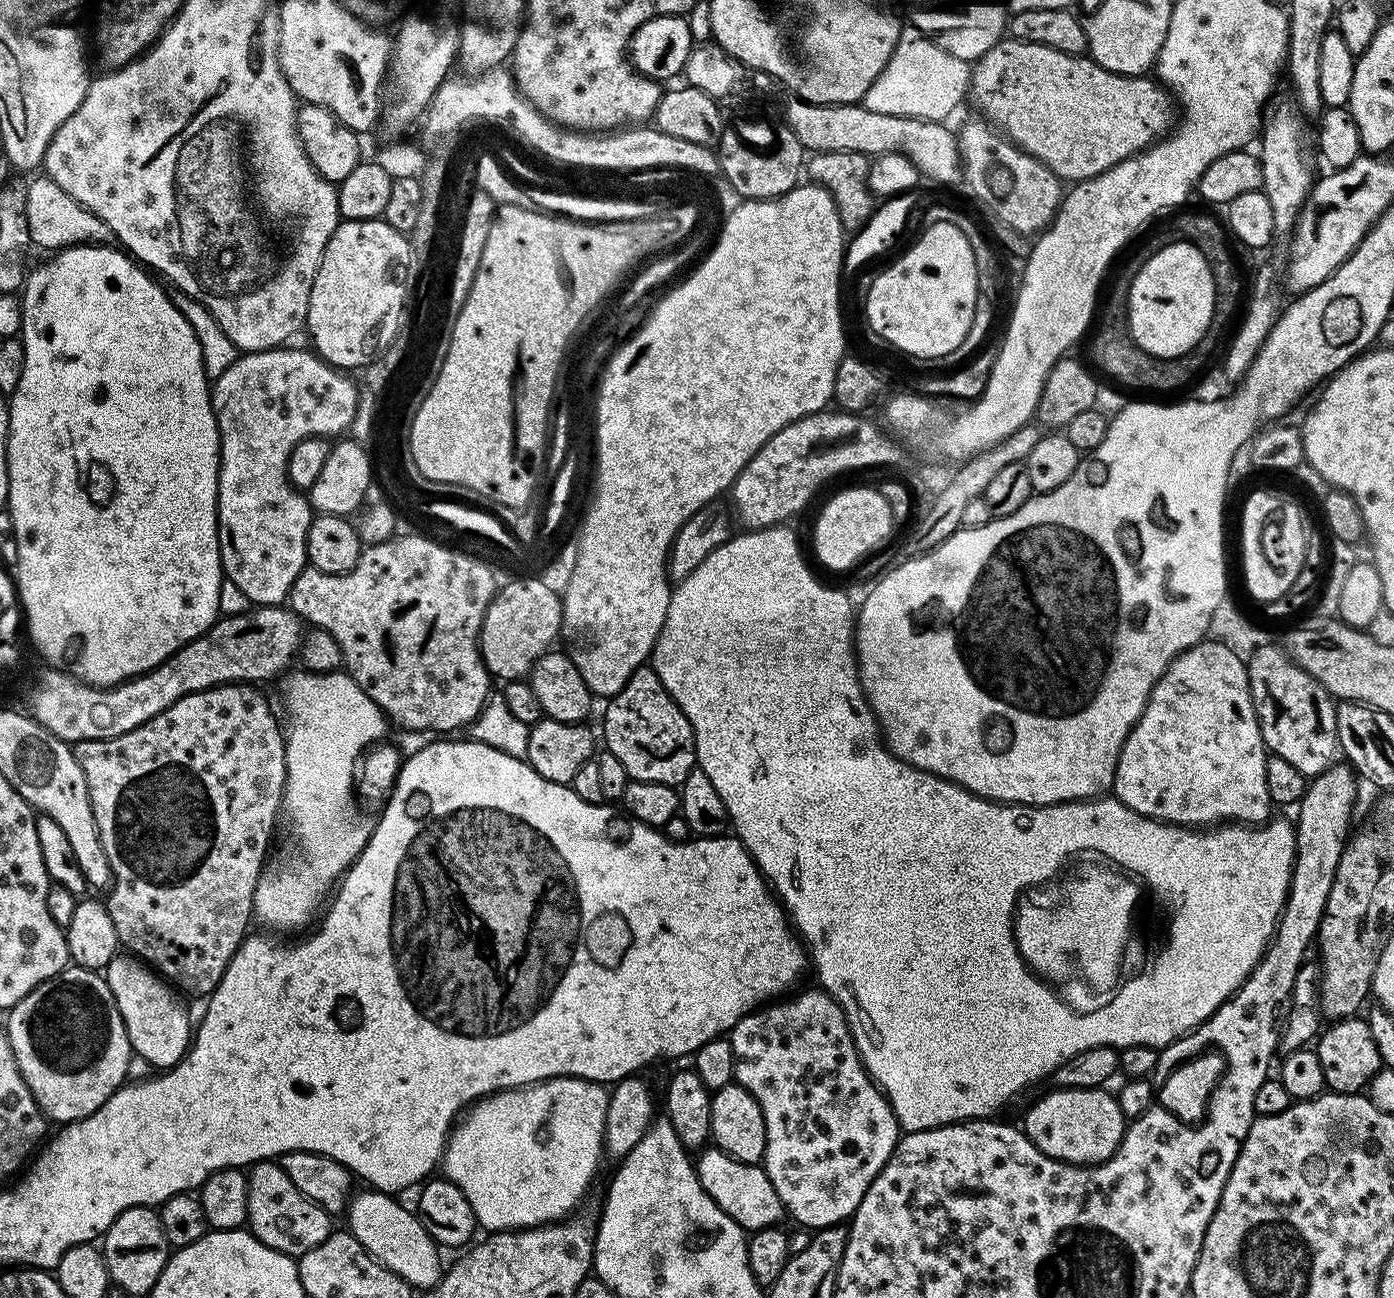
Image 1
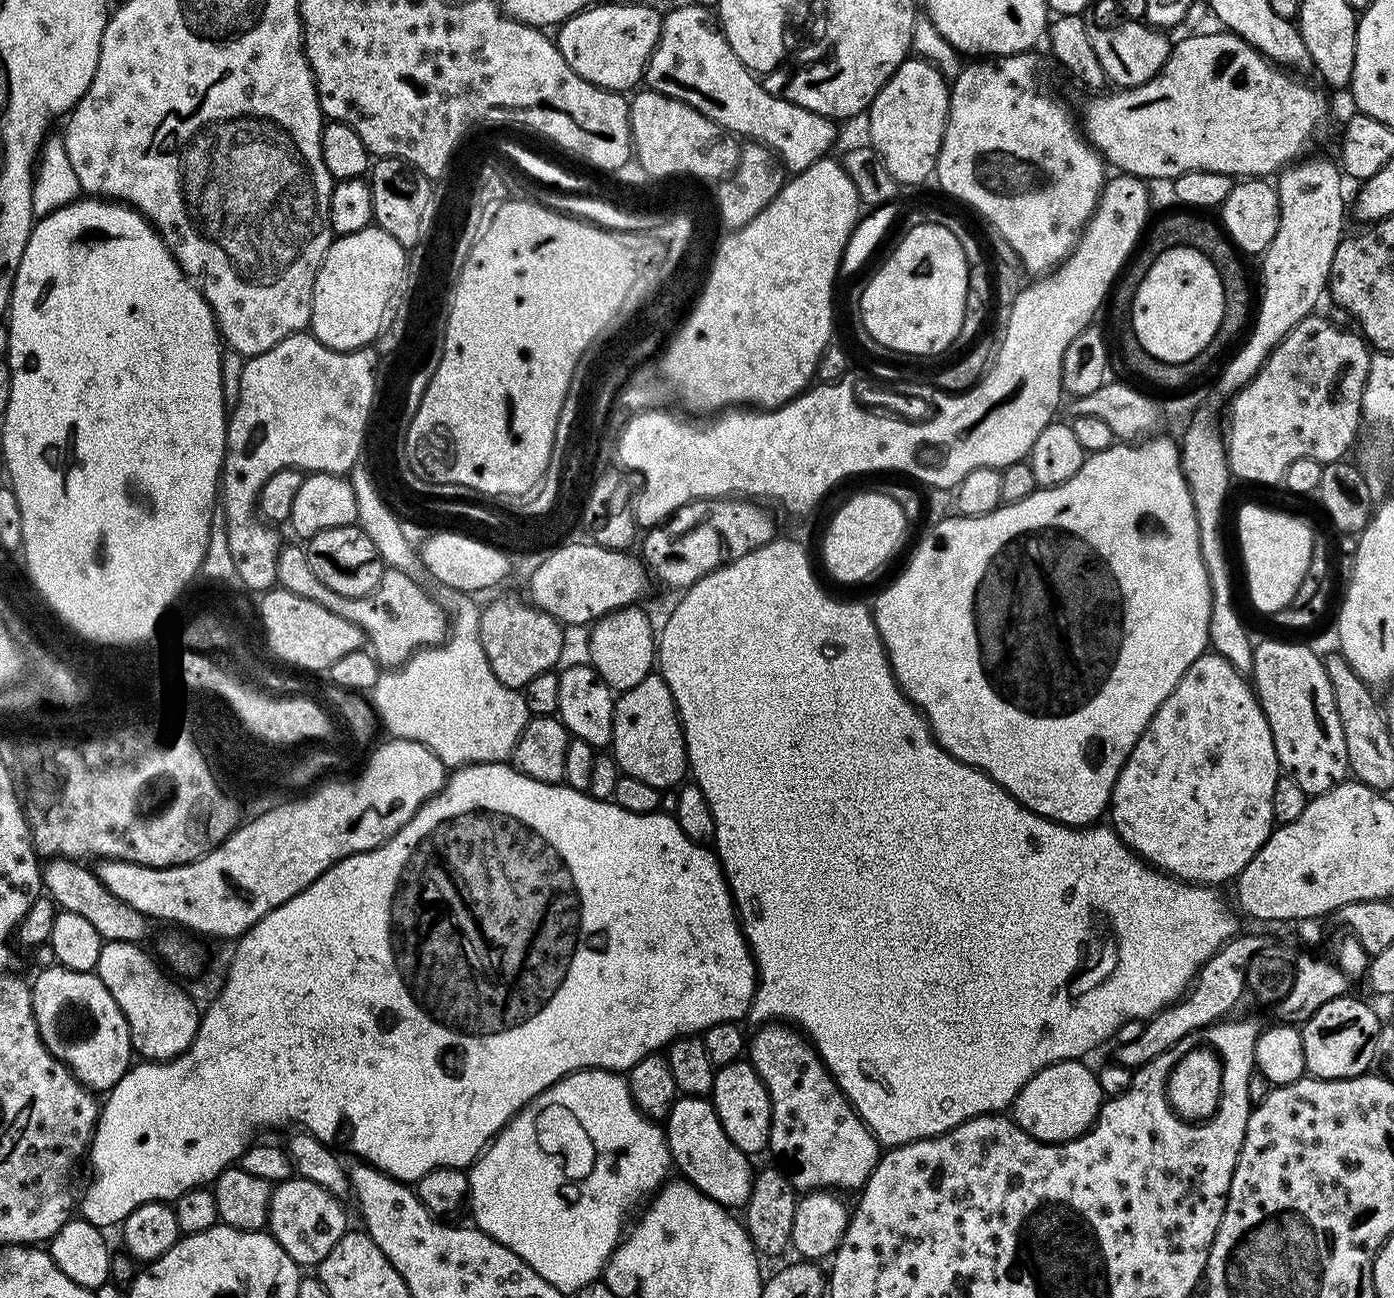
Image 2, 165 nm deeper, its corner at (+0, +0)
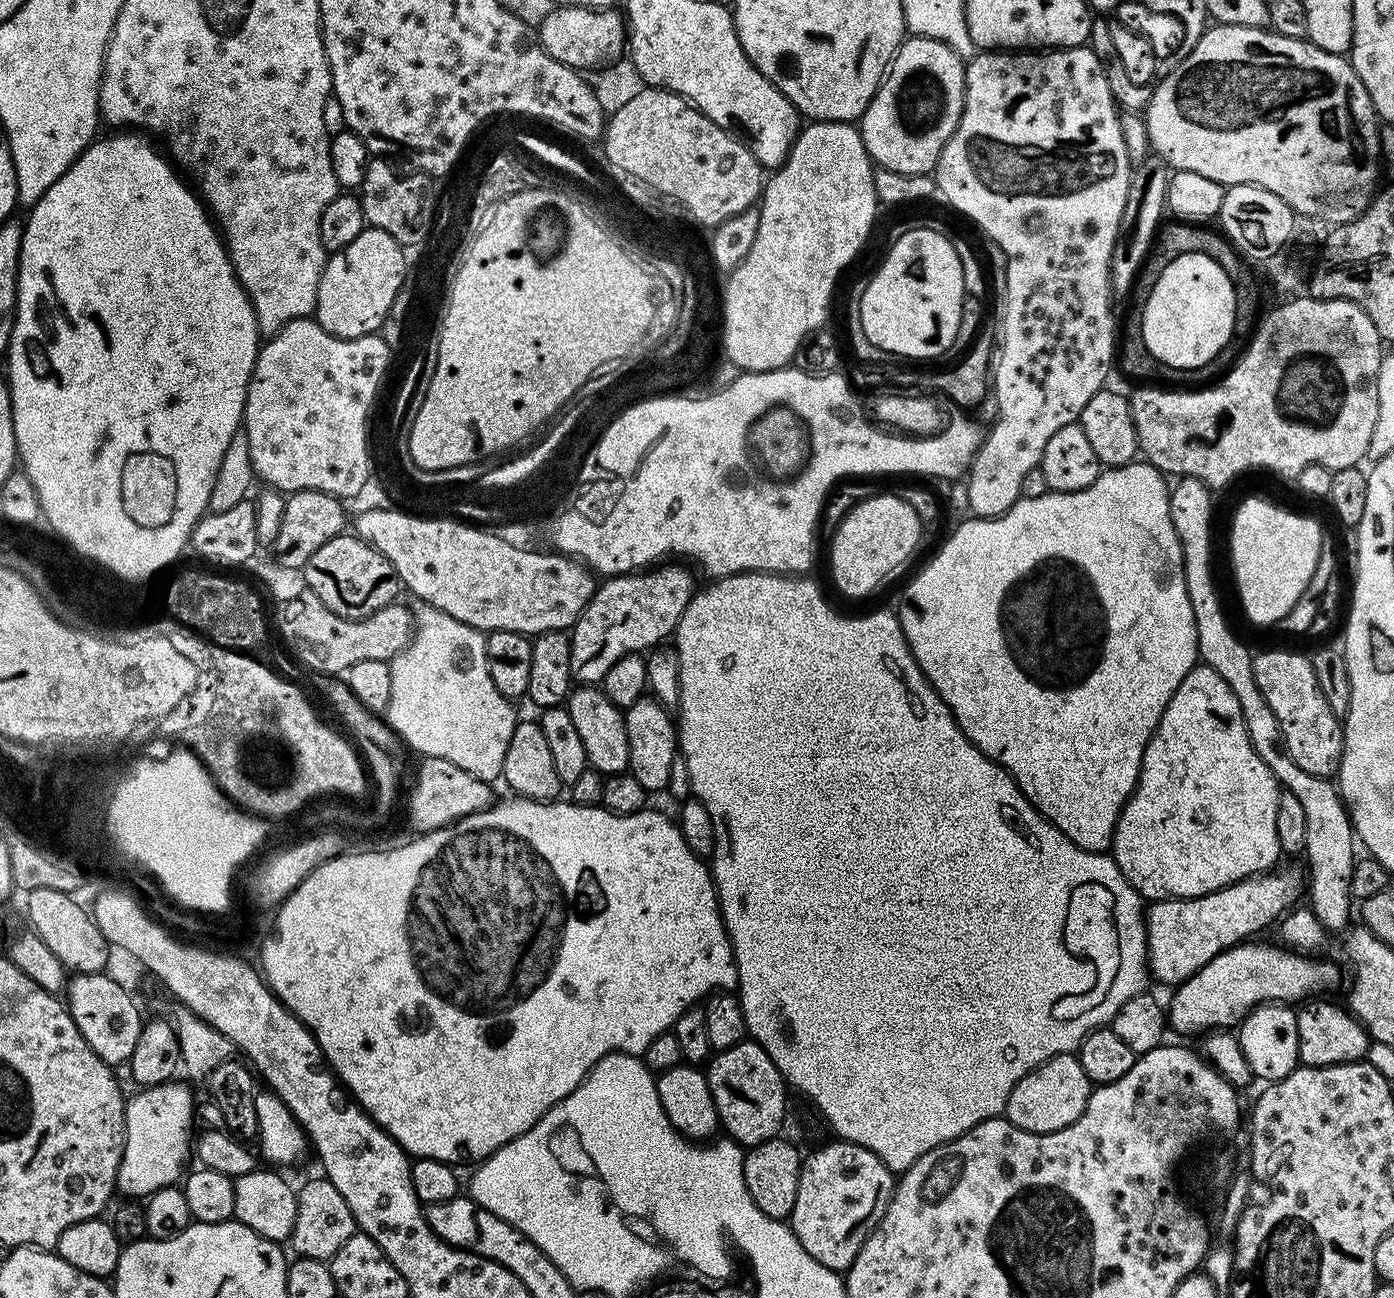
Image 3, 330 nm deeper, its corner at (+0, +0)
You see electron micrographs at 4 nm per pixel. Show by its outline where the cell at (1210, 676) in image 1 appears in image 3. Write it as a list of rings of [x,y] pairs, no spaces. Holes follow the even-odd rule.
[[[1197,666],[1182,678],[1178,690],[1174,690],[1174,698],[1166,706],[1162,718],[1156,727],[1156,733],[1144,748],[1144,757],[1140,767],[1140,777],[1132,796],[1124,804],[1123,810],[1116,823],[1116,833],[1112,835],[1110,855],[1120,868],[1120,873],[1127,878],[1129,884],[1136,887],[1141,897],[1149,901],[1171,900],[1179,898],[1189,900],[1195,896],[1205,896],[1211,892],[1222,890],[1240,880],[1247,880],[1249,876],[1259,876],[1277,867],[1276,859],[1282,856],[1278,842],[1278,830],[1274,830],[1274,814],[1278,814],[1278,798],[1282,789],[1280,783],[1274,778],[1270,766],[1254,754],[1254,746],[1250,746],[1250,734],[1246,734],[1246,726],[1242,718],[1242,706],[1238,706],[1238,698],[1234,698],[1234,690],[1222,682],[1222,674],[1213,668]]]

